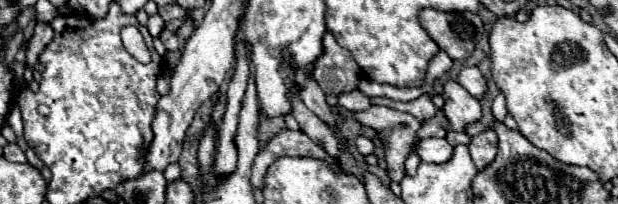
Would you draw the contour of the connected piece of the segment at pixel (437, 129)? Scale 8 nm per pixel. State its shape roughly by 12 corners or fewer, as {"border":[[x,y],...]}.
{"border":[[441,110],[423,120],[413,148],[427,136],[445,138],[449,120]]}

